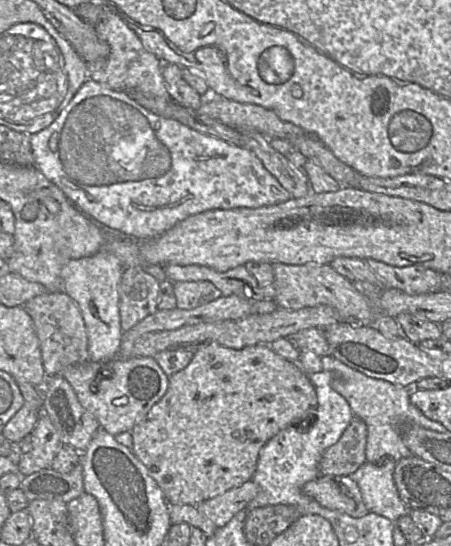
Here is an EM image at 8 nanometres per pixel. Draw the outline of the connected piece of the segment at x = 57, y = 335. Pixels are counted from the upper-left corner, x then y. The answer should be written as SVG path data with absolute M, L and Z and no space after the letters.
M46 292L30 299L21 307L28 312L34 323L47 377L59 375L66 367L90 360L87 329L81 310L67 293Z

